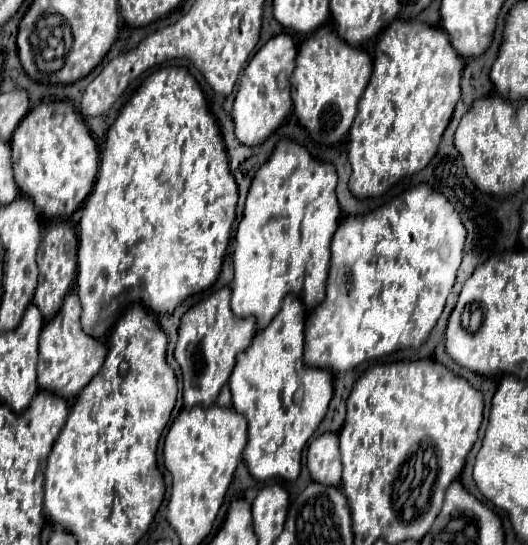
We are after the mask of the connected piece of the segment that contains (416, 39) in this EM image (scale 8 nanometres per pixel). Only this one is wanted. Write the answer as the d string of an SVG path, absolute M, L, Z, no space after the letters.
M392 21L380 35L374 51L374 71L358 103L358 115L348 137L348 159L352 163L350 191L358 199L386 193L398 179L422 171L436 155L454 105L460 99L460 77L464 59L454 51L440 27L420 21Z

